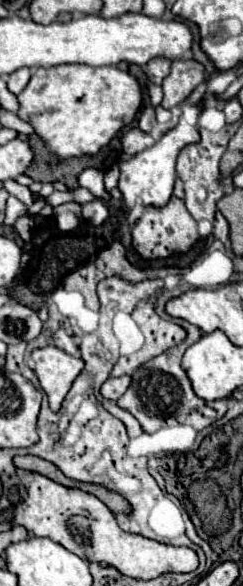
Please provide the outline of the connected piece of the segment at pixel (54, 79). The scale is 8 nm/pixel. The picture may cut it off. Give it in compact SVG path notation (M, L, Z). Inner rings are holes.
M55 65L49 69L35 69L29 85L19 95L19 117L29 121L35 133L59 159L95 155L105 147L125 125L135 119L141 107L141 89L135 77L117 67L89 67L89 65Z

